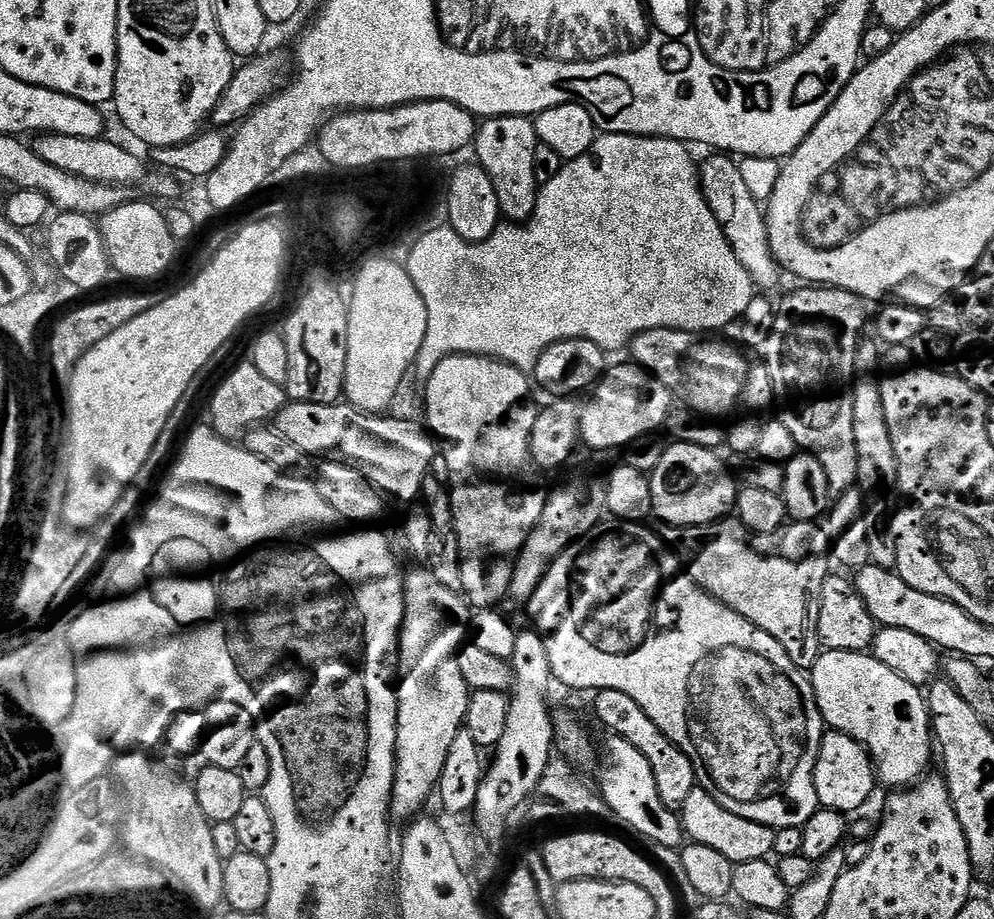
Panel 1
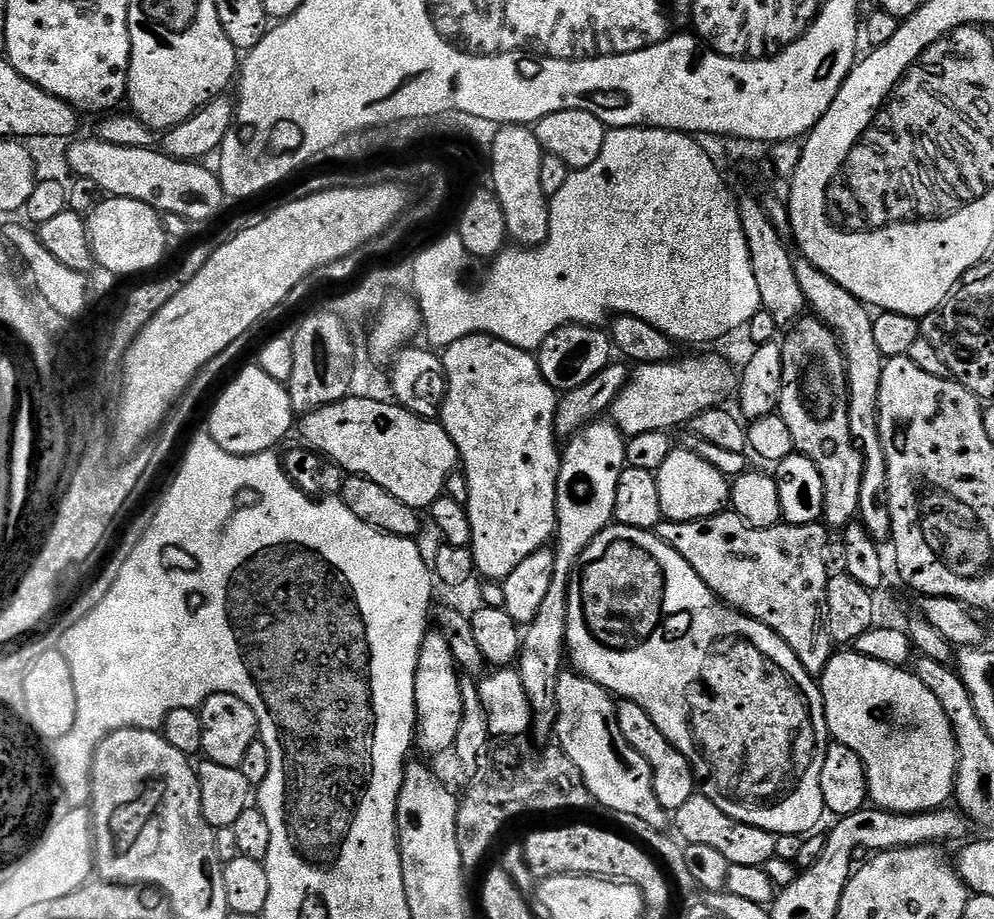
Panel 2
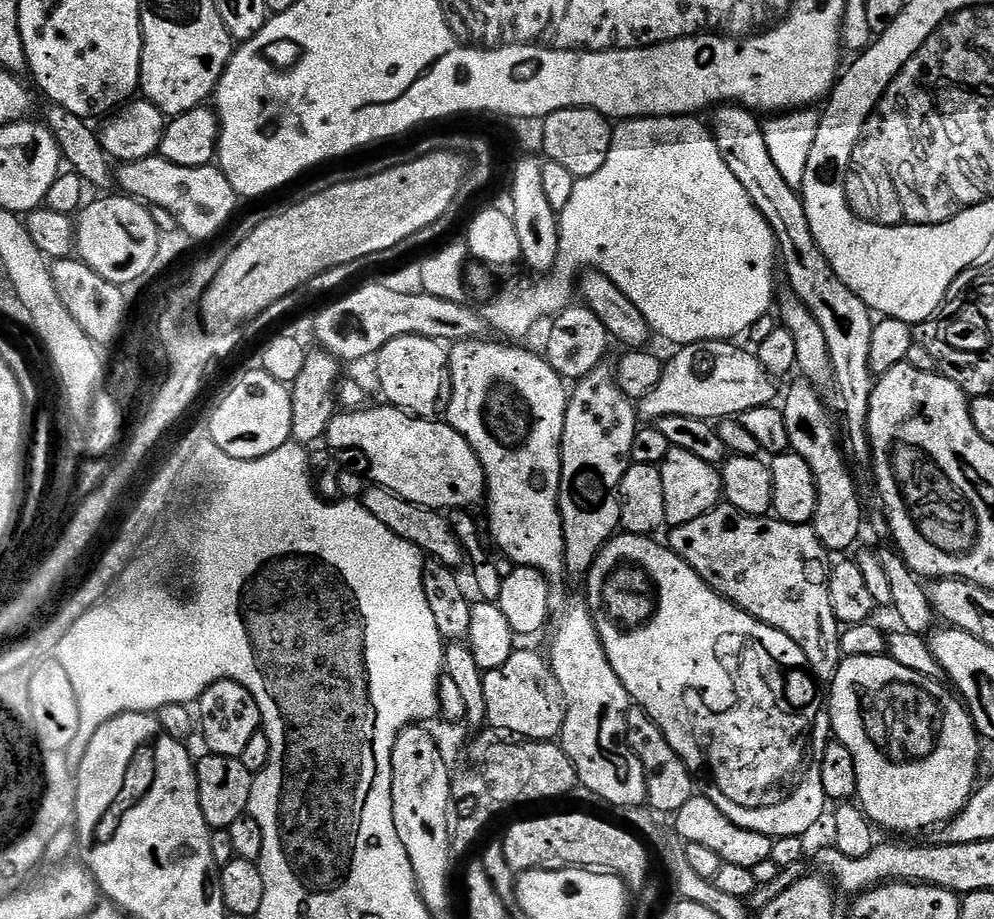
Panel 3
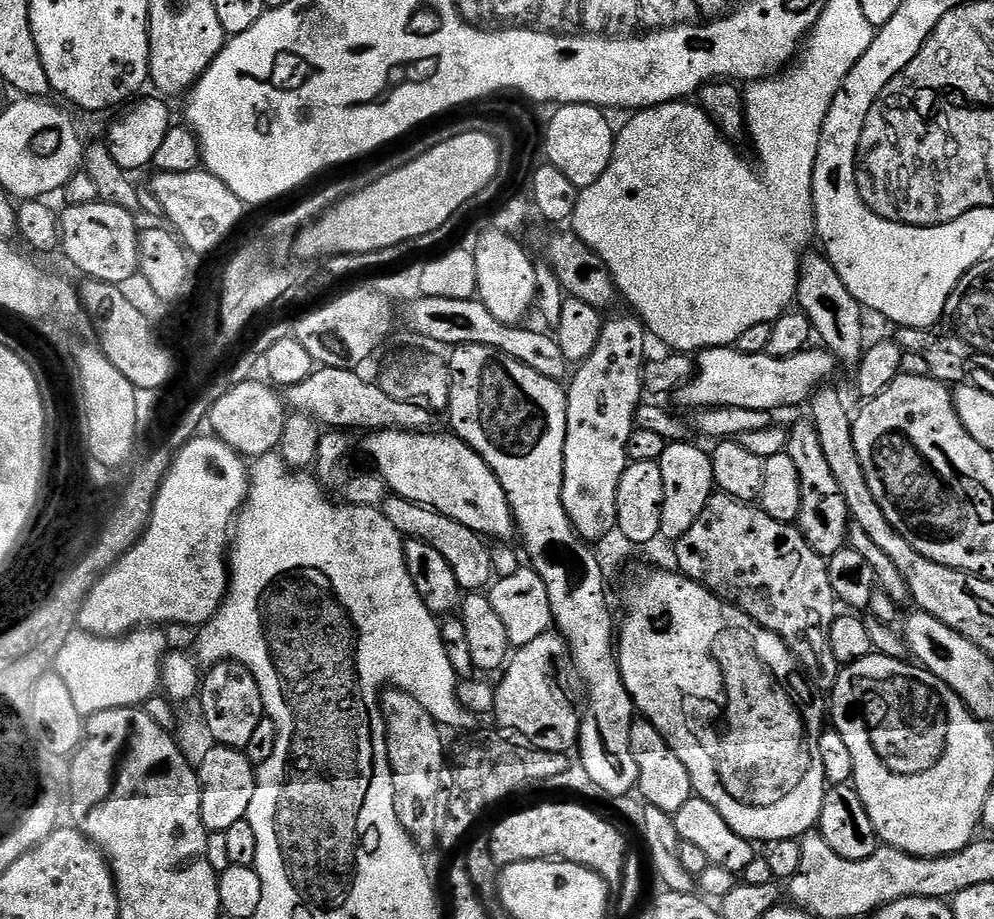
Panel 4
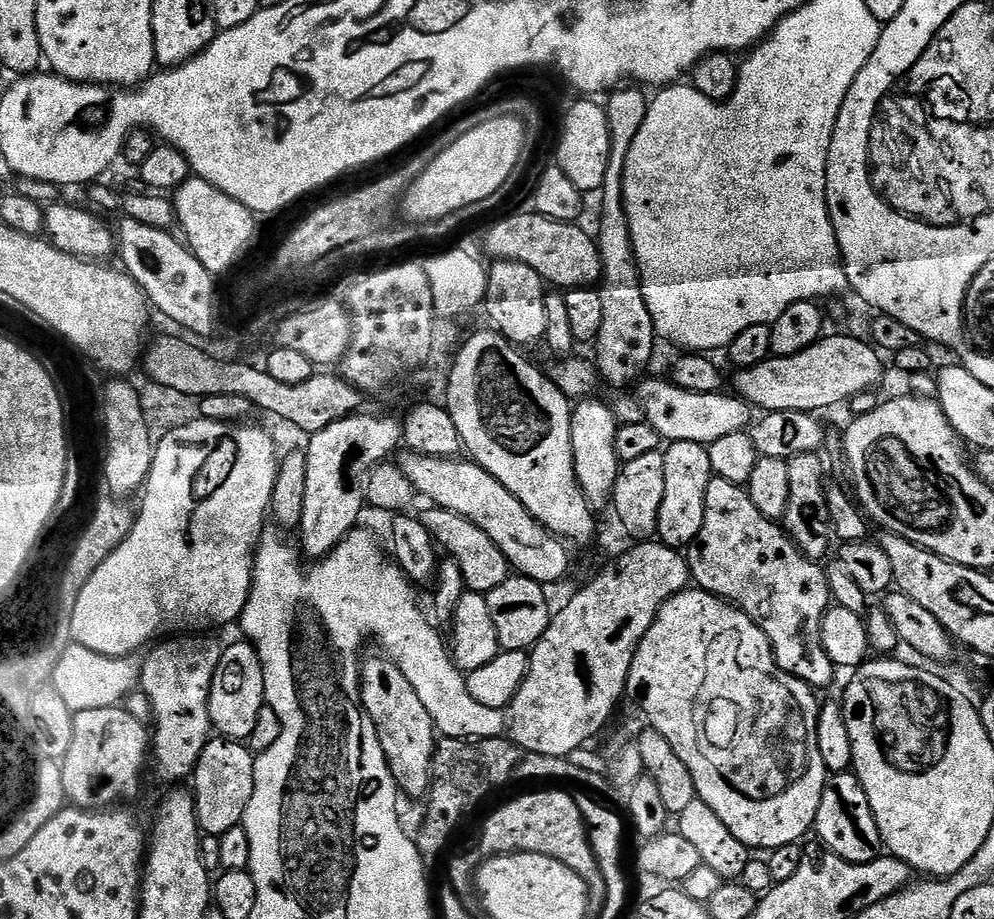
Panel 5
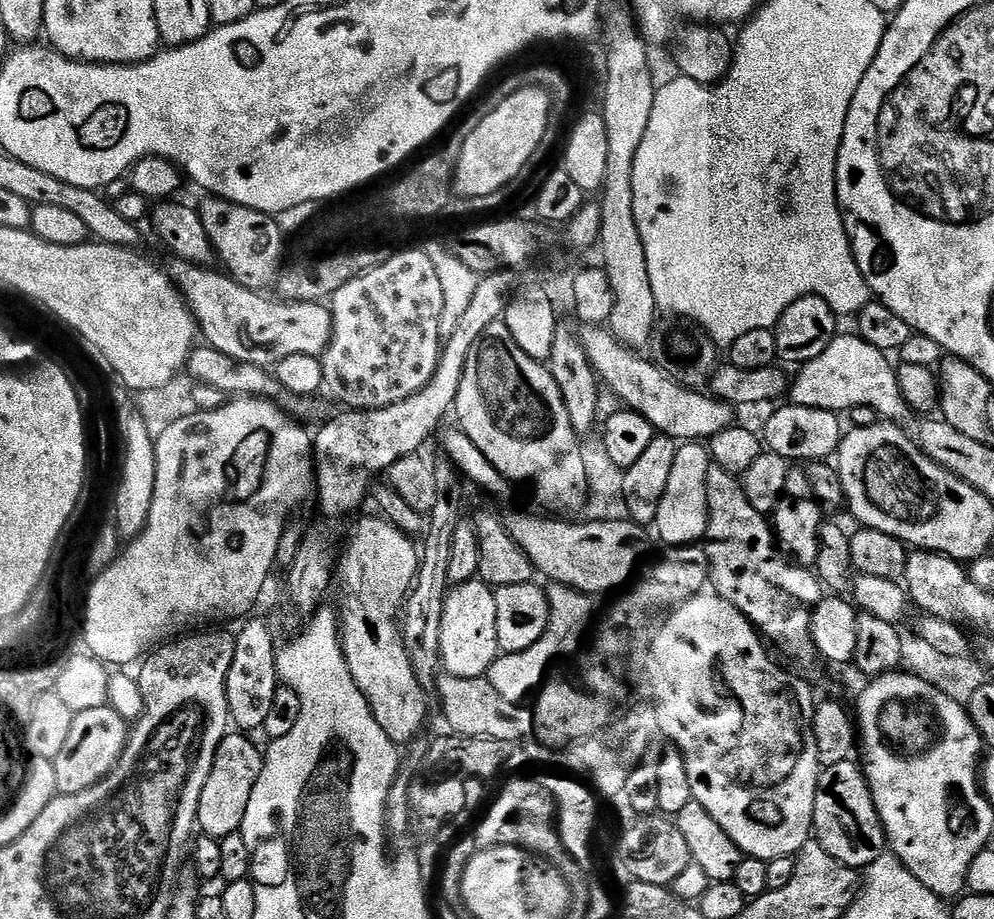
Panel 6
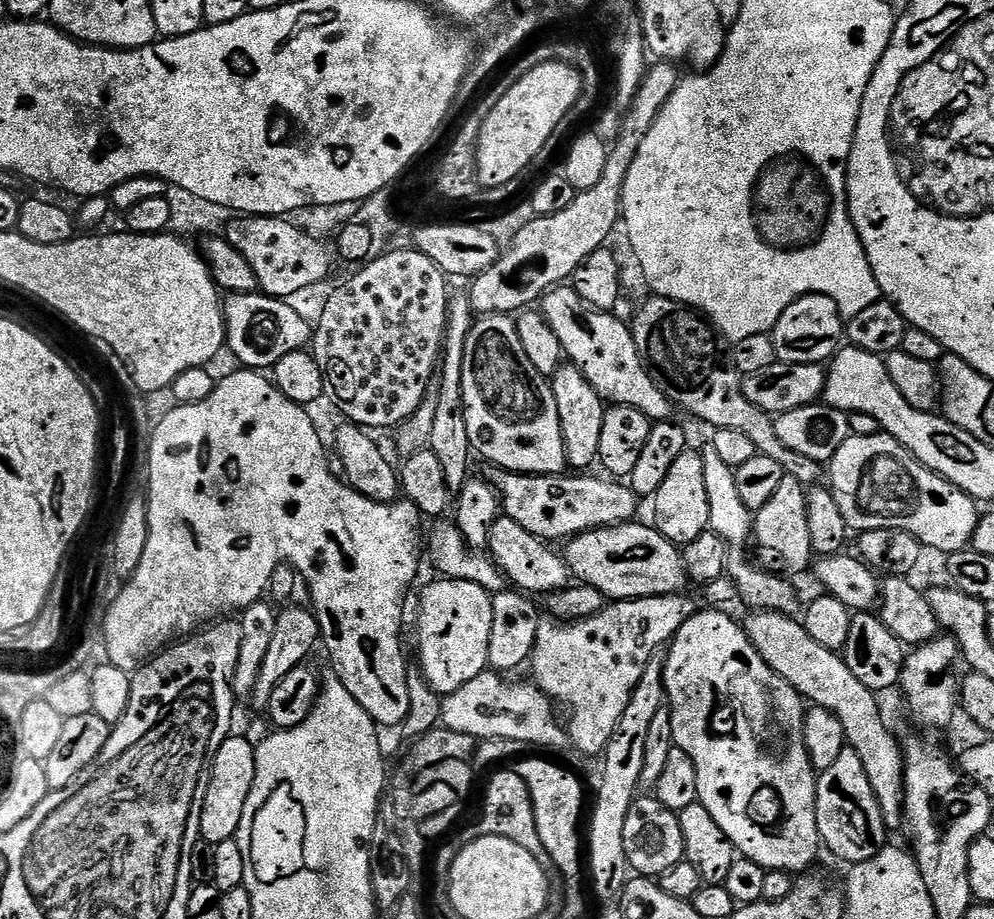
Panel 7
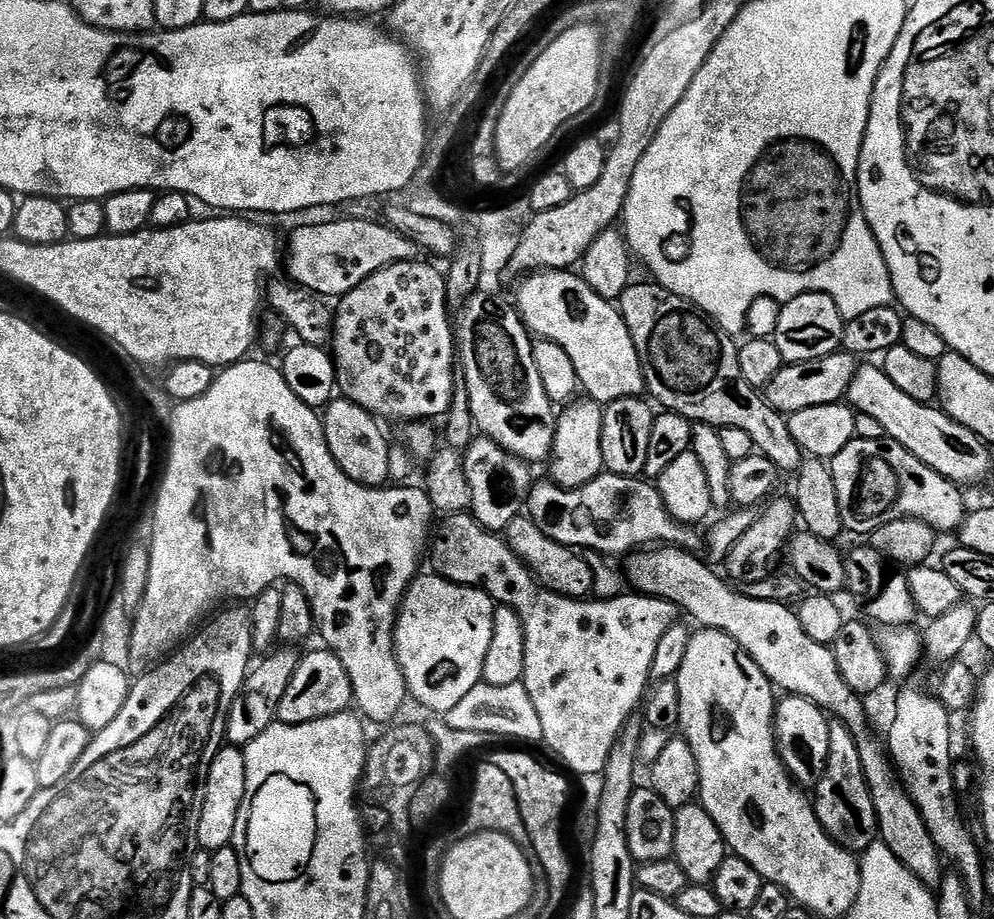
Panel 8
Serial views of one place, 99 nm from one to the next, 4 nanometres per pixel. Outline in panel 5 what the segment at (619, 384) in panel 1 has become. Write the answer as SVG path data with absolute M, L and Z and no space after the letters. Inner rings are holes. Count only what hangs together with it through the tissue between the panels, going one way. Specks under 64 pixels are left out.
M847 334L821 338L814 346L793 356L772 356L761 364L736 372L735 395L748 401L753 409L770 412L811 412L842 405L855 396L871 393L884 376L881 353L868 340Z

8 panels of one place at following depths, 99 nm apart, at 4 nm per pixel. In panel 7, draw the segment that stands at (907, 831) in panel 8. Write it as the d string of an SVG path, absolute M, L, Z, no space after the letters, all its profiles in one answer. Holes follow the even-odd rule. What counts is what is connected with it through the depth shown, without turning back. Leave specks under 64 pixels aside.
M640 523L595 528L573 536L562 548L563 558L573 577L581 585L594 587L612 602L683 593L686 573L681 549L666 539L651 523ZM782 612L751 613L752 617L743 621L744 633L758 650L758 654L781 676L794 690L804 697L809 705L825 708L842 722L847 747L852 748L862 760L874 798L881 807L882 818L888 830L894 830L904 824L904 757L902 744L891 735L889 728L883 725L879 714L876 693L871 692L846 666L843 655L818 646L810 634L806 634L799 619Z

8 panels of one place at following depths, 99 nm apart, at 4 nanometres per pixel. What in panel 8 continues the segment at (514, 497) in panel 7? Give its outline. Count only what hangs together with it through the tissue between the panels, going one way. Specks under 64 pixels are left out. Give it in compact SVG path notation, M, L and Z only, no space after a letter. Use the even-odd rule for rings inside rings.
M602 474L577 488L559 488L547 478L541 480L541 484L540 481L533 483L528 494L526 514L536 523L538 530L546 534L546 538L554 538L554 542L562 546L577 550L589 548L592 552L605 552L608 556L621 555L620 557L647 549L649 546L671 546L693 554L699 553L705 547L706 540L700 532L701 529L691 524L677 522L666 510L659 487L647 479Z

